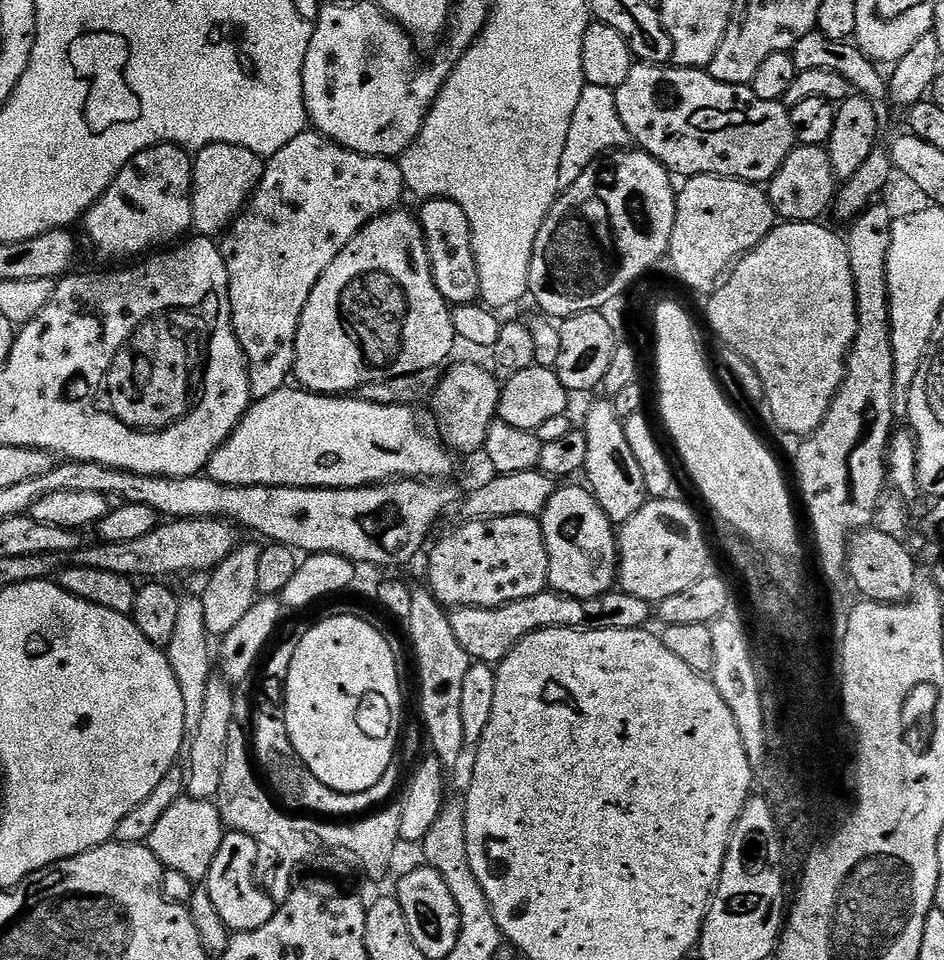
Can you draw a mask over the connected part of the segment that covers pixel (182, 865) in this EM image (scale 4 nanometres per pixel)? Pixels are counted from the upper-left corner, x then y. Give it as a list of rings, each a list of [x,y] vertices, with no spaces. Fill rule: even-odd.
[[[184,794],[158,819],[153,833],[146,841],[147,847],[160,859],[160,863],[178,874],[186,874],[194,882],[207,881],[210,866],[222,846],[226,829],[220,820],[220,809],[211,800],[196,800]]]

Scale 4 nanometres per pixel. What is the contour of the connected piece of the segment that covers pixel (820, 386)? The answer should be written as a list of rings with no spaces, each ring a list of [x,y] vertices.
[[[780,222],[773,228],[772,233],[746,256],[741,256],[734,267],[727,273],[726,279],[707,297],[708,300],[708,324],[716,331],[716,336],[733,352],[742,354],[754,366],[758,378],[762,378],[764,387],[764,399],[766,408],[772,411],[776,424],[784,432],[792,436],[807,438],[816,431],[816,427],[826,418],[826,414],[832,409],[832,400],[844,380],[844,370],[848,366],[848,351],[858,330],[858,314],[856,313],[856,291],[854,290],[854,274],[850,274],[850,254],[848,253],[848,241],[843,235],[831,232],[823,228],[823,223],[798,224],[795,222]]]

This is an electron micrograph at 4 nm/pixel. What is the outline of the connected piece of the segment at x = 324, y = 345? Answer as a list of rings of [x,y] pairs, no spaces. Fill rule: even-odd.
[[[400,211],[386,212],[376,220],[369,220],[368,225],[344,247],[342,254],[338,254],[338,258],[334,258],[334,262],[330,262],[330,266],[326,266],[326,274],[322,274],[322,278],[318,278],[318,282],[306,302],[306,310],[300,319],[298,338],[296,339],[294,376],[295,379],[300,379],[298,384],[301,389],[326,396],[352,394],[370,383],[380,383],[386,379],[398,378],[400,375],[414,374],[416,371],[427,370],[430,367],[441,367],[449,359],[451,347],[457,336],[455,324],[452,321],[453,309],[448,301],[442,298],[442,294],[438,294],[438,286],[434,286],[430,254],[424,241],[424,231],[420,229],[419,219],[413,213],[411,216],[408,212]]]

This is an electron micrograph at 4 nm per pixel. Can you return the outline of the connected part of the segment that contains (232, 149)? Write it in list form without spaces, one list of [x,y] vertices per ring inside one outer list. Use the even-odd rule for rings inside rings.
[[[208,144],[199,149],[192,166],[192,228],[199,235],[219,237],[244,211],[264,176],[264,165],[261,157],[242,146]]]

